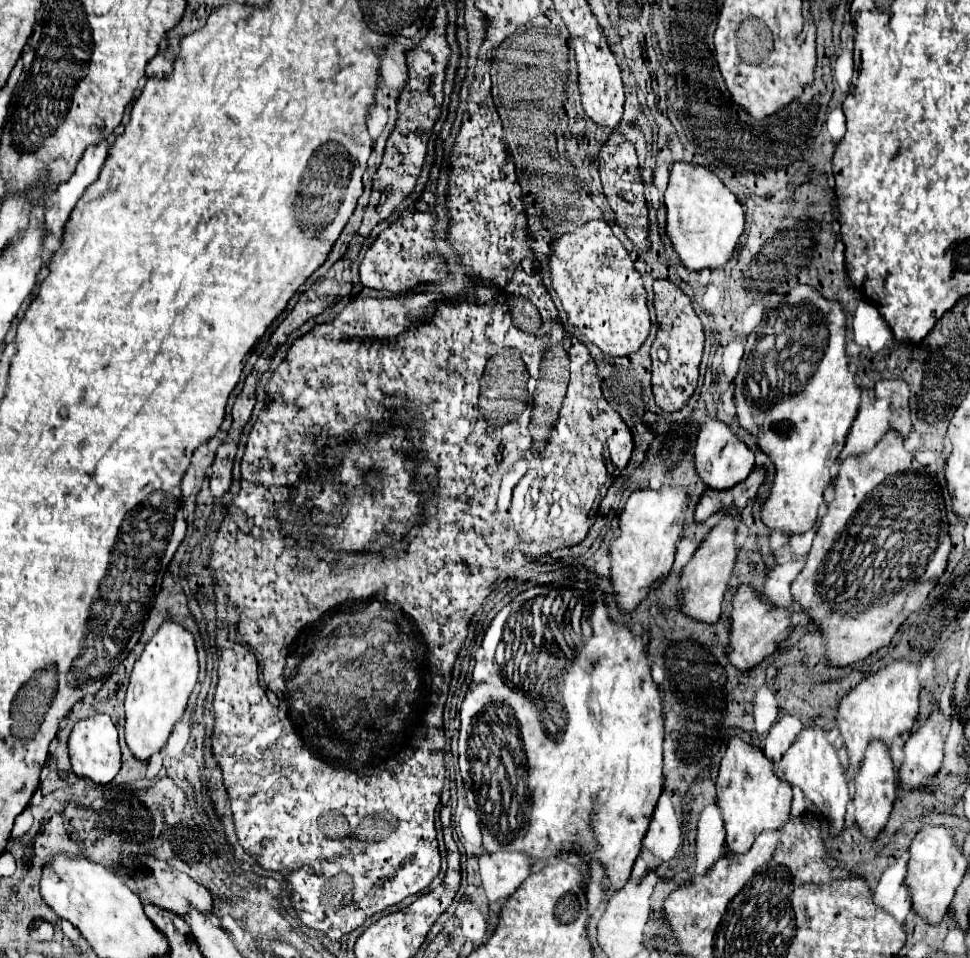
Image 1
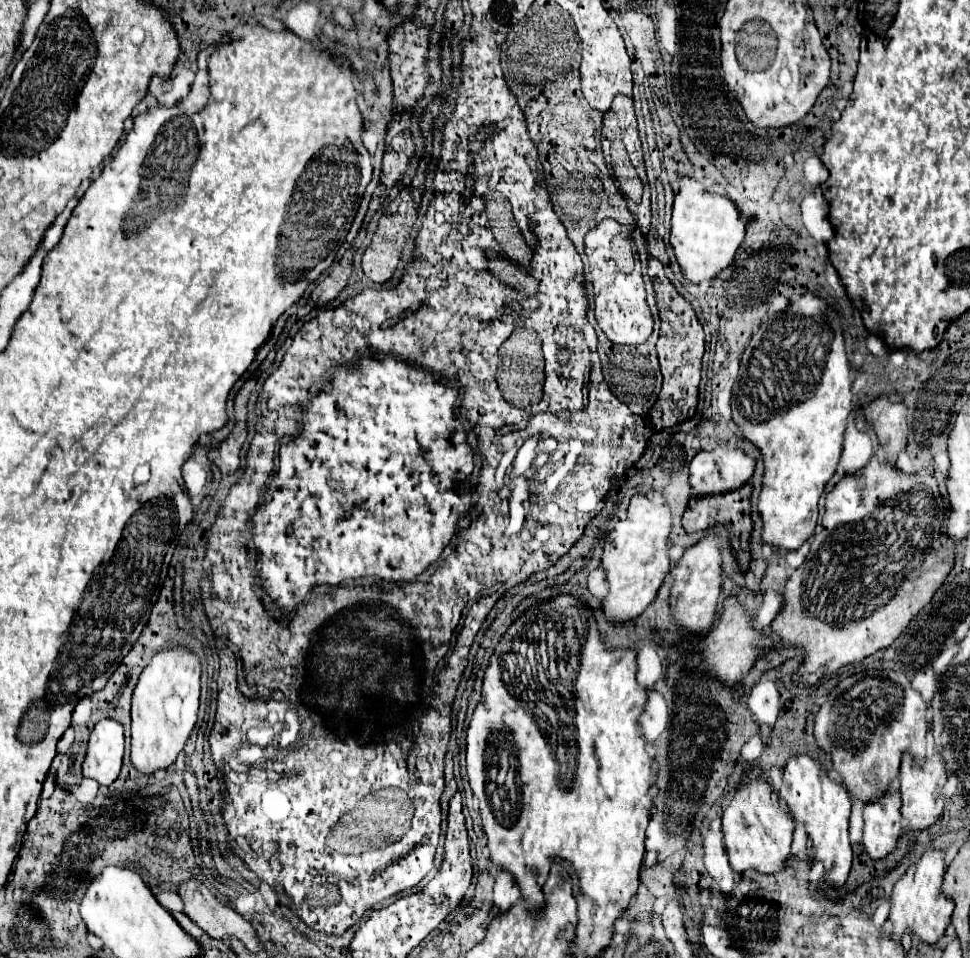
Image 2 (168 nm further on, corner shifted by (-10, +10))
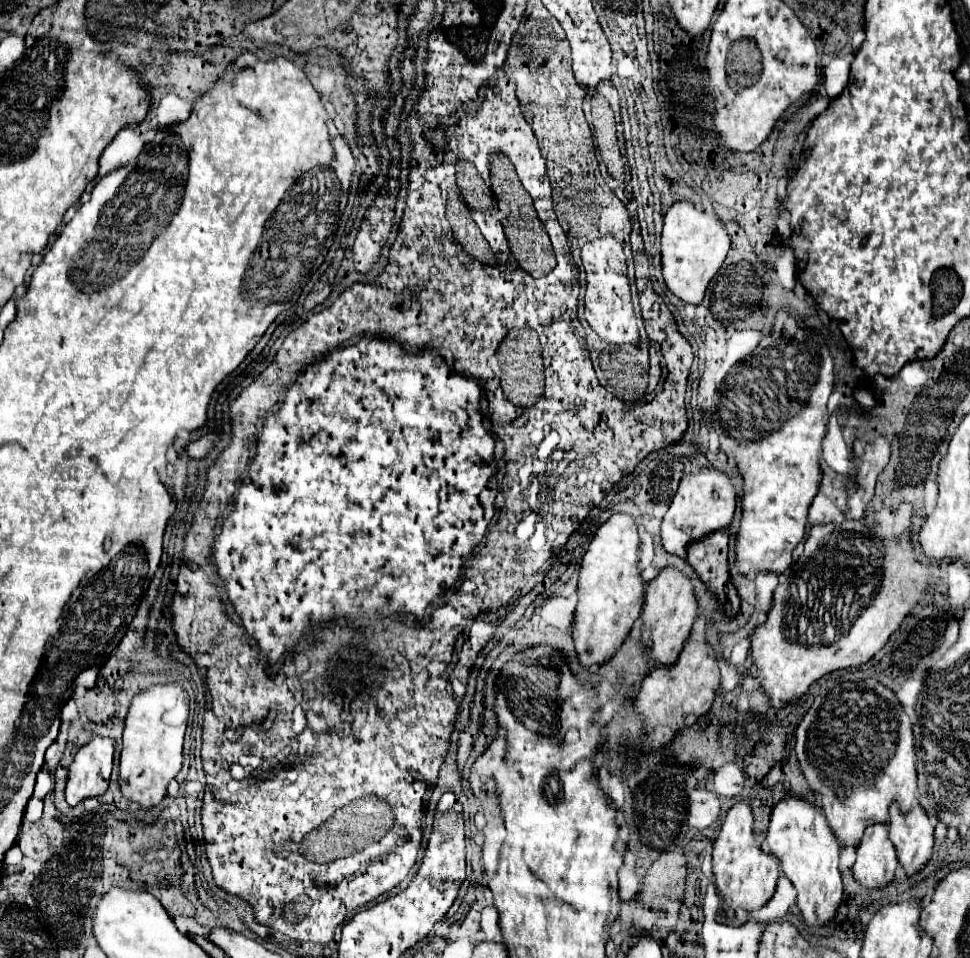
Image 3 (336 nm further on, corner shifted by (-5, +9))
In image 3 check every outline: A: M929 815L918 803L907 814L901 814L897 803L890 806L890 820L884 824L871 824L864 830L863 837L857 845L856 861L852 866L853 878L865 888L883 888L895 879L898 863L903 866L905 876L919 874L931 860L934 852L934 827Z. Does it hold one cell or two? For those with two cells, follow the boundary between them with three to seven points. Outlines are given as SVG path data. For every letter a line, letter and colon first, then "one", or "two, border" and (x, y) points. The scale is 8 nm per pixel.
A: two, border (888, 823), (888, 839), (892, 844), (898, 862)

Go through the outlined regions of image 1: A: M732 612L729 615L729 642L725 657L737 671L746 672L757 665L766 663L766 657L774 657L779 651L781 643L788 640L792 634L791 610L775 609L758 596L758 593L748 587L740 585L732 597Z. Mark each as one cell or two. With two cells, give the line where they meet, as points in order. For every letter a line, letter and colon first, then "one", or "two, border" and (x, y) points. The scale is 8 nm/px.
A: one

